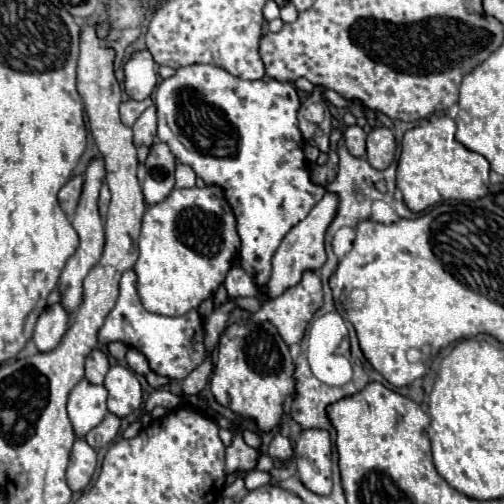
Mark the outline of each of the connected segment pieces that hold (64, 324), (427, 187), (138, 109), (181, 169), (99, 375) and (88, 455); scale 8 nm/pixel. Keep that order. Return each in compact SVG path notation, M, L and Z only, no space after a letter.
M61 302L51 304L43 310L43 314L37 320L33 342L41 352L49 352L61 342L67 328L69 328L69 312L63 308Z
M437 116L405 132L397 164L397 188L413 213L423 213L439 200L477 200L489 188L489 162L455 140L455 122L449 116Z
M125 100L125 102L121 104L121 122L123 122L125 126L133 126L135 120L141 116L141 112L143 112L149 104L151 104L151 100L141 100L141 102L137 102L137 100Z
M177 164L177 172L175 172L175 180L177 180L177 188L193 188L195 186L195 172L191 170L191 166L185 164Z
M95 348L85 362L85 378L93 384L103 384L107 370L109 370L109 356L103 350Z
M75 440L71 450L71 460L67 466L67 484L73 492L83 492L91 482L97 466L97 452L83 440Z

